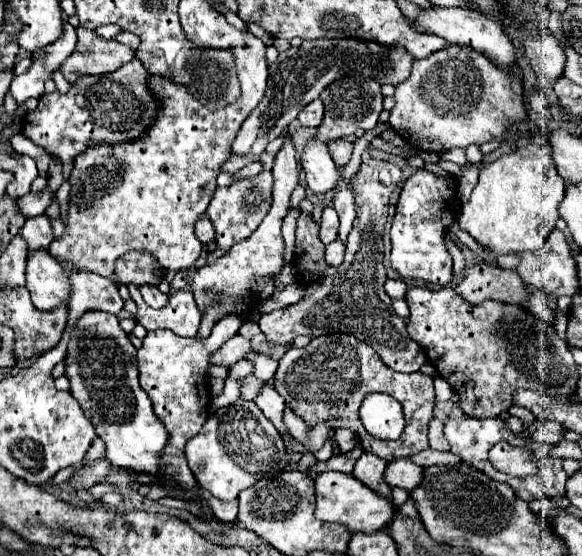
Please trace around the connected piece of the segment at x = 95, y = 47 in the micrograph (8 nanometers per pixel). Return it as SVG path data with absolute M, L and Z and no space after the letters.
M77 27L77 35L79 41L77 41L75 55L71 55L61 67L61 73L69 83L85 75L113 73L135 57L133 49L127 49L111 39L109 41L101 39L95 35L95 31Z

